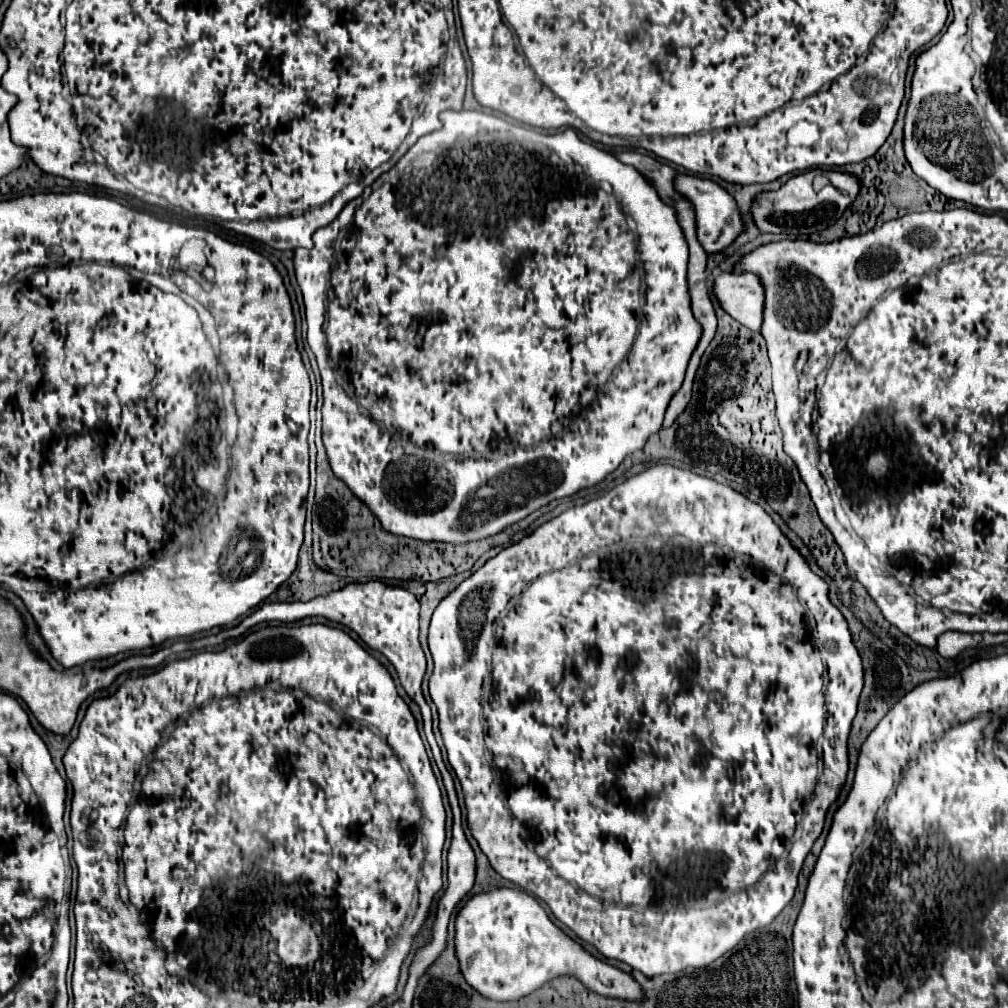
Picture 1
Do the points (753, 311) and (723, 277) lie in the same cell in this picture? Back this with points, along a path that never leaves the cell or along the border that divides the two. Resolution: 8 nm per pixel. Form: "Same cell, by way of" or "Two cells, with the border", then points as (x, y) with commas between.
Same cell, by way of (736, 294)

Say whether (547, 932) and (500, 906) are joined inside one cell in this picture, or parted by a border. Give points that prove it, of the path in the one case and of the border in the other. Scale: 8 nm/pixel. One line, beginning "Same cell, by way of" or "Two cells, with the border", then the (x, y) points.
Same cell, by way of (521, 909), (506, 912)

